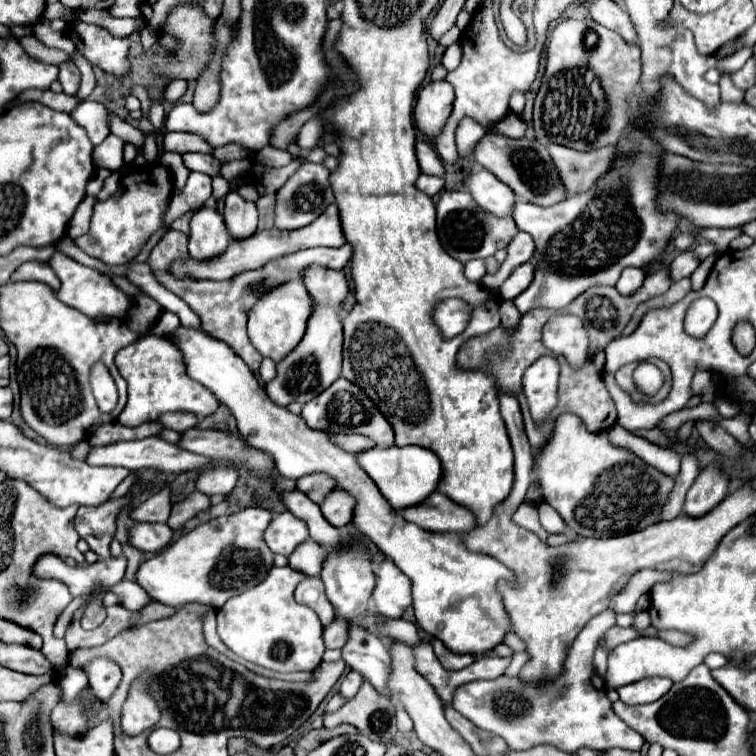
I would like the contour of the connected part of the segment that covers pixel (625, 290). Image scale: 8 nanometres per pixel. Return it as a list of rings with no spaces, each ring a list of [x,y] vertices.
[[[625,268],[615,288],[621,294],[631,294],[631,292],[635,292],[643,284],[643,278],[645,278],[645,272],[641,268]]]

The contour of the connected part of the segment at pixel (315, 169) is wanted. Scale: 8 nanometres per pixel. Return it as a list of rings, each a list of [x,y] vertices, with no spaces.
[[[305,162],[277,192],[275,228],[279,228],[279,230],[303,228],[303,224],[311,224],[331,202],[333,202],[333,192],[331,192],[331,184],[329,184],[329,170],[323,164]]]

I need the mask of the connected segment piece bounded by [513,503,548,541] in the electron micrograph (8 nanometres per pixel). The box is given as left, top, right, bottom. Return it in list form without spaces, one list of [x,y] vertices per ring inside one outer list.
[[[522,503],[521,506],[517,508],[517,512],[513,514],[513,522],[515,522],[517,526],[523,526],[525,530],[535,532],[542,541],[546,541],[548,538],[547,531],[542,527],[539,521],[539,513],[536,506]]]

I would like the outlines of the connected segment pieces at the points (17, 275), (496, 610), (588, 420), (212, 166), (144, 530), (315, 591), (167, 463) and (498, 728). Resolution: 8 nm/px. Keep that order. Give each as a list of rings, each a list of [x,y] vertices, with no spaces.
[[[25,262],[25,264],[21,264],[11,274],[11,282],[23,282],[23,280],[37,280],[37,282],[51,286],[53,290],[59,288],[59,278],[55,276],[55,272],[45,262]]]
[[[179,326],[169,338],[181,350],[187,374],[209,388],[221,404],[235,414],[241,436],[245,436],[253,448],[269,452],[285,478],[297,480],[297,476],[323,472],[337,482],[337,488],[355,498],[355,528],[371,538],[371,542],[411,580],[415,618],[427,634],[439,638],[453,654],[483,654],[503,642],[503,636],[511,630],[511,622],[495,586],[501,578],[515,578],[509,568],[487,554],[469,552],[459,534],[427,532],[399,516],[381,496],[375,482],[359,468],[355,456],[331,444],[327,432],[311,430],[303,418],[291,414],[287,408],[271,404],[255,374],[225,342],[201,328],[187,326]]]
[[[561,360],[561,384],[559,384],[559,408],[555,408],[551,412],[551,418],[563,414],[563,412],[571,412],[577,414],[583,424],[587,426],[589,432],[599,432],[599,430],[607,430],[615,424],[617,420],[617,412],[615,412],[615,404],[603,384],[603,378],[597,372],[585,372],[585,370],[575,370],[567,364],[567,360]]]
[[[187,152],[187,154],[183,154],[183,162],[185,162],[185,168],[199,170],[209,176],[215,176],[221,168],[221,162],[215,156],[203,154],[203,152]]]
[[[135,522],[129,530],[131,544],[141,548],[143,552],[161,552],[171,544],[173,530],[167,524],[143,524]]]
[[[307,578],[303,580],[297,590],[295,590],[295,600],[303,606],[309,606],[311,610],[317,612],[319,620],[323,622],[323,626],[327,626],[329,622],[333,622],[335,618],[335,610],[331,608],[331,602],[327,600],[325,592],[323,592],[323,582],[321,578]]]
[[[143,438],[143,440],[131,440],[131,442],[115,442],[115,444],[107,444],[107,446],[91,446],[85,462],[89,466],[121,466],[121,468],[129,468],[129,470],[141,470],[141,468],[157,468],[163,472],[187,472],[193,468],[203,468],[209,460],[205,456],[199,454],[191,454],[187,450],[177,448],[175,444],[169,444],[161,438]]]
[[[605,610],[593,616],[575,638],[571,656],[567,656],[567,668],[555,684],[547,688],[531,688],[519,678],[501,676],[497,680],[477,680],[459,686],[453,692],[453,708],[471,720],[477,728],[501,736],[511,748],[523,750],[537,744],[551,744],[563,752],[577,754],[581,748],[605,752],[611,748],[639,752],[645,744],[633,728],[629,728],[619,716],[613,714],[611,702],[605,694],[605,680],[593,670],[593,652],[599,638],[615,626],[615,614]]]

